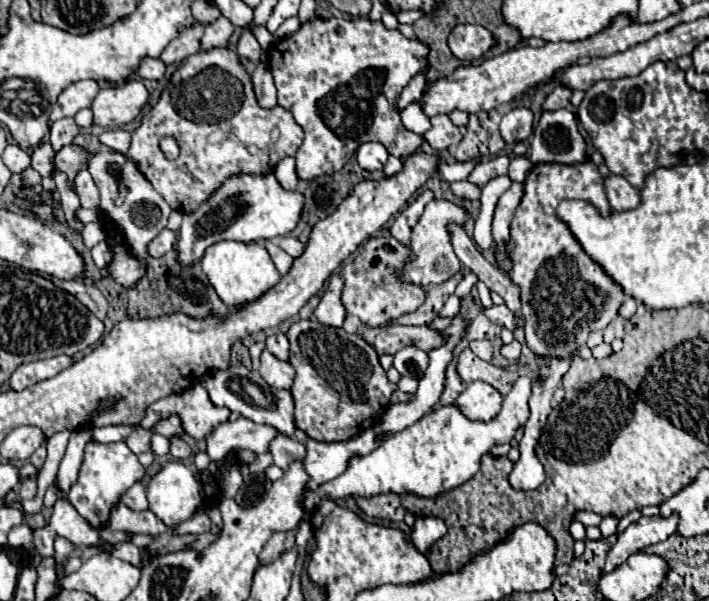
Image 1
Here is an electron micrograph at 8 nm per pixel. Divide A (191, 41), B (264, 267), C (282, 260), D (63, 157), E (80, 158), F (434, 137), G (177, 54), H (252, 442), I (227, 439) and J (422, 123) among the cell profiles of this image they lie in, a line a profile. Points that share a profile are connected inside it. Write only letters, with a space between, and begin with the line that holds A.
A G
B
C
D E
F
H I
J

